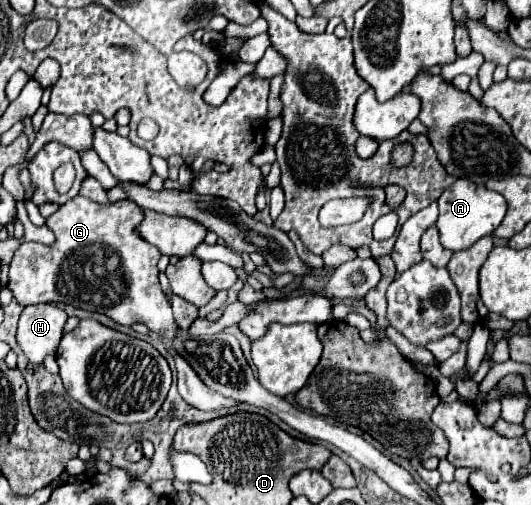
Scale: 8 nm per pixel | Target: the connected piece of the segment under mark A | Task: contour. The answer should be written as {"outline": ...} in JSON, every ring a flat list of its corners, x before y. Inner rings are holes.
{"outline":[[458,178,452,186,448,186,440,196,438,206,440,206,440,216,436,228,440,232,440,242,444,248,452,252,464,250,474,242,478,242,482,236,492,234,506,214,506,200,502,194,492,192,486,186,478,186,466,178]]}

